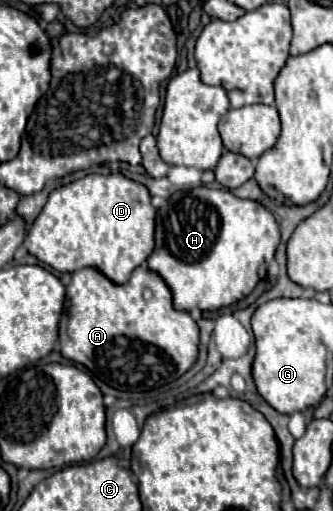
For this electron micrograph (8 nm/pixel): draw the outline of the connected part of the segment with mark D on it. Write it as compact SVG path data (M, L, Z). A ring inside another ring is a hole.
M89 174L85 178L79 178L79 180L73 180L71 184L65 184L57 190L51 192L47 204L43 206L41 214L35 218L35 226L31 226L29 234L25 236L25 248L29 250L29 254L33 254L39 262L43 264L49 264L51 268L59 270L59 272L77 272L81 268L95 268L97 272L101 272L105 278L109 278L113 284L125 284L131 276L131 272L139 266L145 264L145 260L151 256L153 252L153 232L155 232L155 208L151 206L151 196L149 196L149 190L143 186L143 184L137 184L121 174L109 174L109 176L103 176L103 174Z

